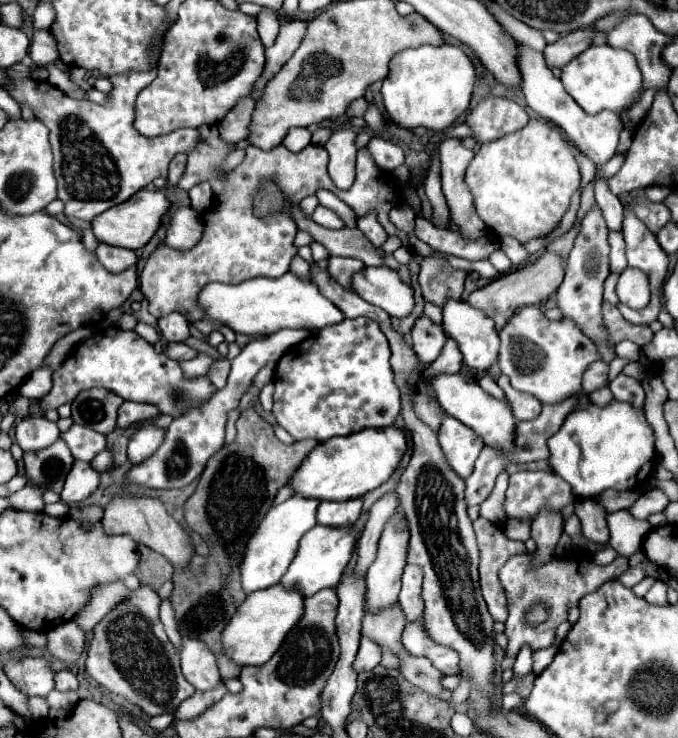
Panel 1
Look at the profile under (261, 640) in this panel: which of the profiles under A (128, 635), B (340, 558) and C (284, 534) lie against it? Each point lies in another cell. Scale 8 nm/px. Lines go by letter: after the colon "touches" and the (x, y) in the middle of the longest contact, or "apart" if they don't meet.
A: apart
B: touches (292, 589)
C: touches (263, 588)

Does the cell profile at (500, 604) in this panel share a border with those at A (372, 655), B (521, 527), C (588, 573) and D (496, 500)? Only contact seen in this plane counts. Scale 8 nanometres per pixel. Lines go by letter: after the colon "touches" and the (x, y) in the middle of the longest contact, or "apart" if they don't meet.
A: apart
B: touches (509, 537)
C: touches (503, 585)
D: touches (490, 521)

